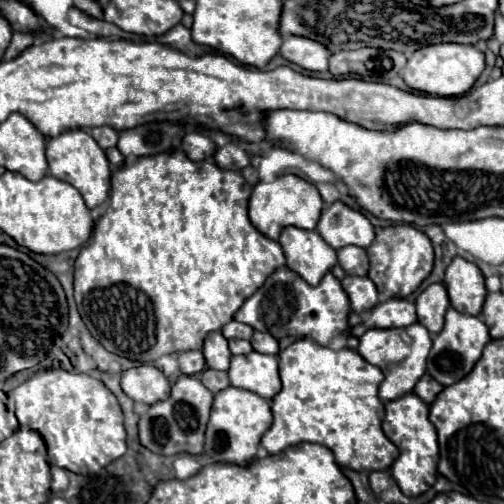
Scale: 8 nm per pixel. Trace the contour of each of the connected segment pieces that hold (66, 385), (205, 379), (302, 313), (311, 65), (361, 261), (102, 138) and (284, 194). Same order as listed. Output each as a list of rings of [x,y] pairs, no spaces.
[[[61,368],[37,372],[11,392],[21,426],[37,430],[49,452],[49,464],[75,474],[95,474],[125,454],[123,412],[115,394],[89,374],[71,374]]]
[[[207,368],[207,370],[203,370],[203,374],[201,374],[201,382],[203,382],[213,394],[217,394],[217,392],[221,392],[223,388],[229,386],[229,376],[227,376],[227,372],[219,372],[219,370]]]
[[[279,268],[265,280],[265,284],[253,296],[245,300],[245,304],[235,314],[235,320],[249,324],[259,332],[269,332],[275,338],[309,336],[321,346],[327,346],[335,336],[339,336],[349,326],[347,308],[349,308],[347,294],[343,292],[339,280],[331,272],[327,272],[327,276],[323,276],[323,280],[317,286],[309,286],[289,268]]]
[[[285,36],[279,54],[285,60],[289,60],[305,70],[327,72],[329,52],[327,52],[327,48],[323,48],[323,44],[319,44],[315,40],[307,40],[301,36]]]
[[[345,246],[337,250],[339,266],[345,270],[349,276],[367,276],[369,272],[369,260],[367,252],[359,246]]]
[[[111,126],[93,128],[93,130],[91,130],[91,136],[95,136],[95,142],[97,142],[101,148],[111,148],[111,146],[115,146],[117,140],[119,140],[117,130],[111,128]]]
[[[295,174],[277,176],[273,182],[259,182],[253,188],[253,194],[249,200],[249,218],[251,218],[253,226],[271,240],[277,240],[281,230],[287,226],[315,230],[321,210],[323,210],[323,200],[321,200],[319,190],[311,182],[307,182]]]

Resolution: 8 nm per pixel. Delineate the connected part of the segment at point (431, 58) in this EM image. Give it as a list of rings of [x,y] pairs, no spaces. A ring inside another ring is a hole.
[[[431,44],[431,46],[423,46],[417,52],[413,52],[407,66],[399,74],[405,80],[405,84],[413,90],[433,94],[433,96],[463,96],[467,90],[471,90],[471,86],[475,84],[483,68],[485,68],[485,56],[475,46]]]

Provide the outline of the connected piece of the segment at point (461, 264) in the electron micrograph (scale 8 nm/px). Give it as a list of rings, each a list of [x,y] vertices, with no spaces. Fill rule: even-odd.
[[[455,256],[445,272],[445,288],[451,300],[451,306],[457,312],[477,316],[483,310],[487,296],[485,278],[477,264],[467,262],[461,256]]]

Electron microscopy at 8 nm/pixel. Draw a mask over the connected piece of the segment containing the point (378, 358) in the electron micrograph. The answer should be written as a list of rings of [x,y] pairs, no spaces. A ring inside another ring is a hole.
[[[419,322],[407,326],[407,328],[389,328],[389,330],[367,330],[361,338],[359,338],[359,348],[357,352],[373,366],[381,368],[381,372],[385,374],[385,380],[379,386],[379,398],[383,402],[391,402],[399,396],[405,396],[413,390],[413,386],[417,384],[417,380],[425,374],[425,360],[427,354],[431,350],[431,334],[427,332],[425,326],[421,326]],[[407,336],[411,338],[411,342],[407,342]]]

